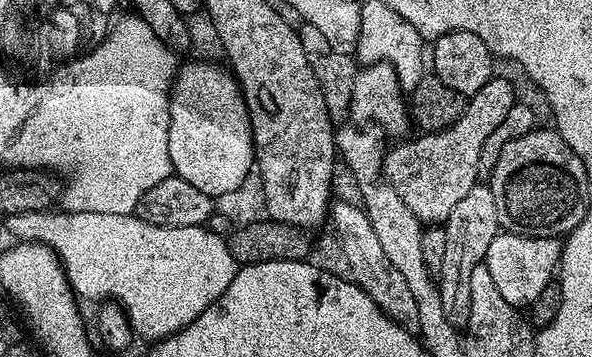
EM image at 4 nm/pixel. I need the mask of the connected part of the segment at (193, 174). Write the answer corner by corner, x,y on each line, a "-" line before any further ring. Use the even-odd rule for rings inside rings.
187,62
178,67
171,83
169,100
169,160
174,177
193,184
214,200
225,192
233,192
252,173
256,165
255,141
251,139
251,121
243,90
230,69
211,62

